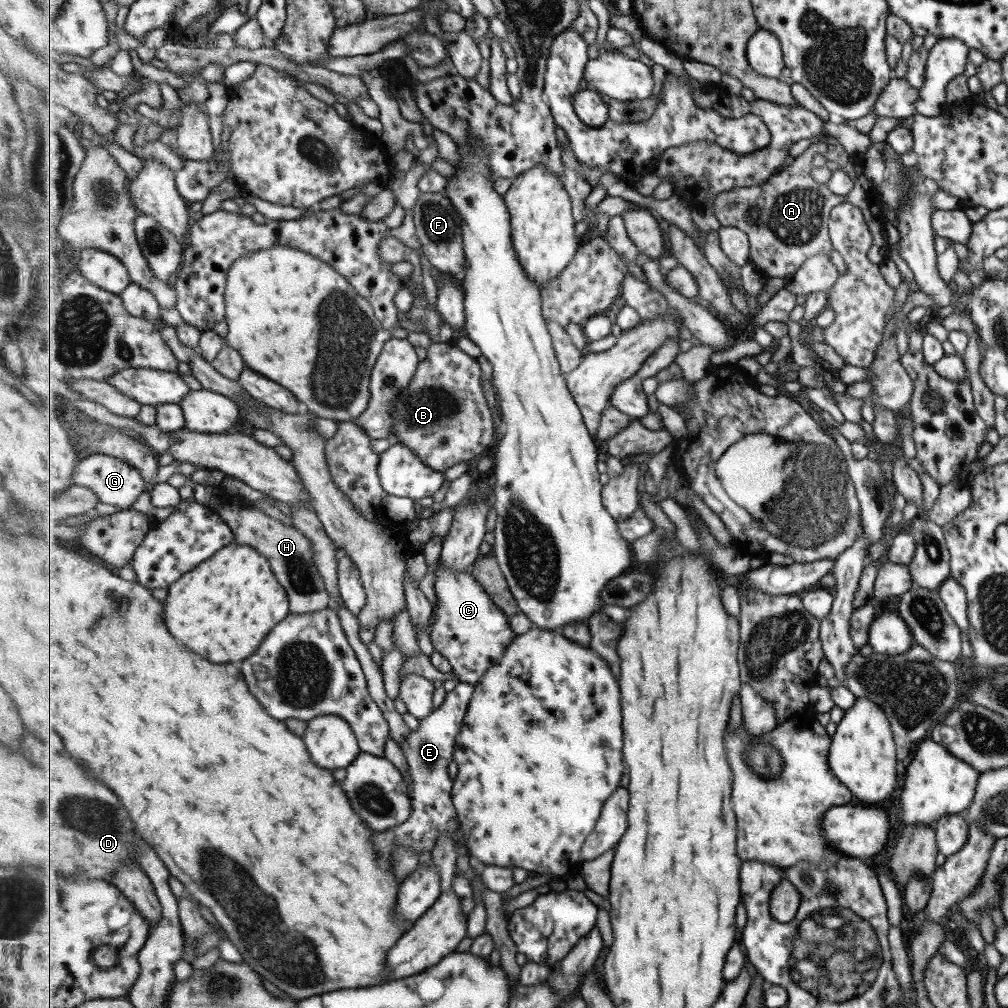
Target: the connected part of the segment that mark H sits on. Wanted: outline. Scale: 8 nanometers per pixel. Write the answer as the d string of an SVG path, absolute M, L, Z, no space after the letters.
M221 505L217 512L234 530L237 543L252 546L268 559L271 568L275 568L275 576L279 576L279 582L290 596L291 613L317 612L332 605L333 600L327 590L324 576L319 571L319 565L315 563L315 552L309 536L293 524L277 521L257 508Z

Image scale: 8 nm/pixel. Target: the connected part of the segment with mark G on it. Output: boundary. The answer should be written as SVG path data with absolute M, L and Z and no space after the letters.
M94 454L81 457L77 470L74 472L75 485L93 490L100 502L118 506L122 510L129 510L145 493L145 479L142 472L119 458Z

